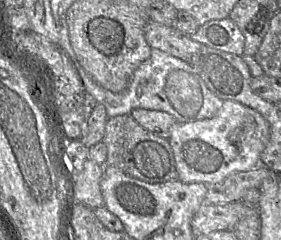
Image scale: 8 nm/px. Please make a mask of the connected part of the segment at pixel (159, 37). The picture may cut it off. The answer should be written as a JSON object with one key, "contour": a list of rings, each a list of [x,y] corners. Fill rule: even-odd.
{"contour":[[[152,20],[145,27],[145,39],[151,48],[159,49],[187,63],[202,48],[201,43],[193,41],[173,26],[165,26]]]}

